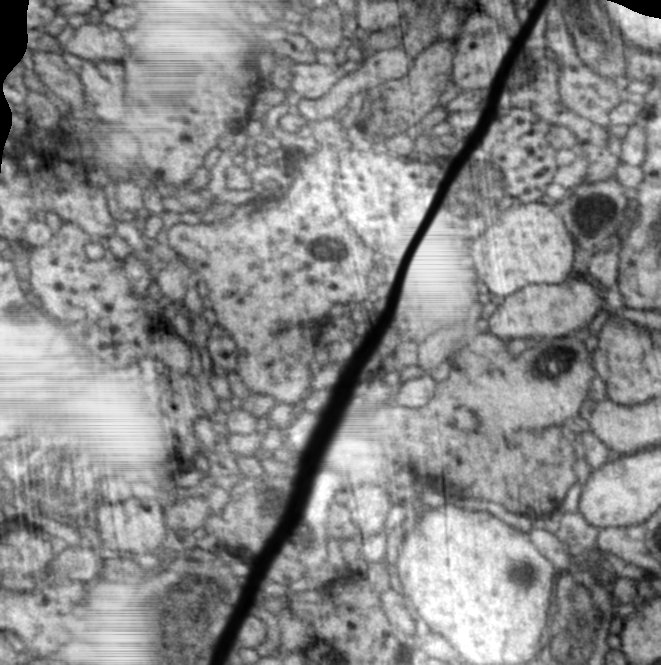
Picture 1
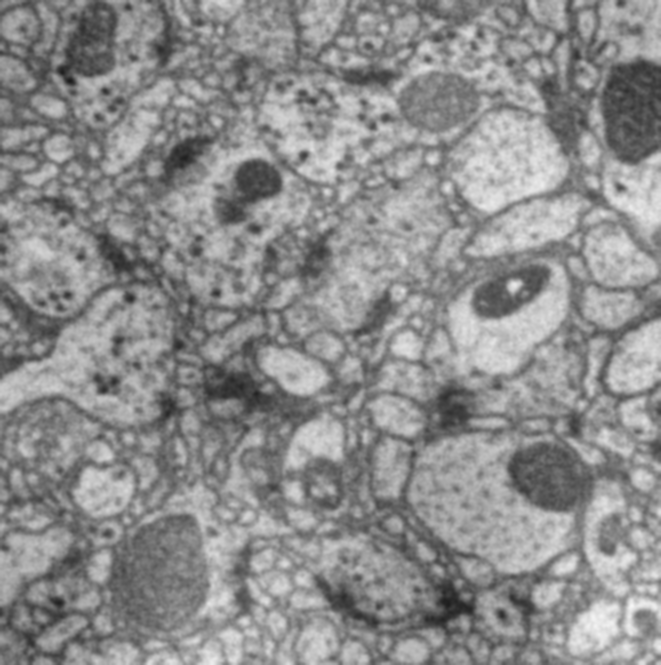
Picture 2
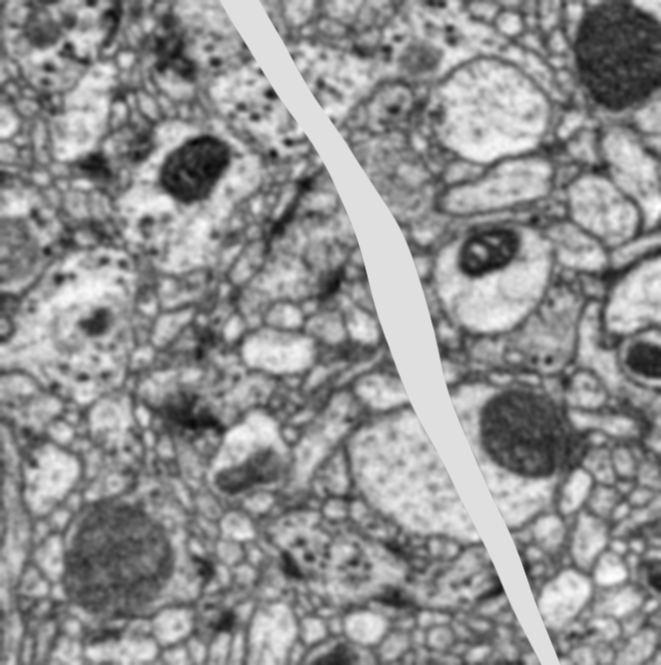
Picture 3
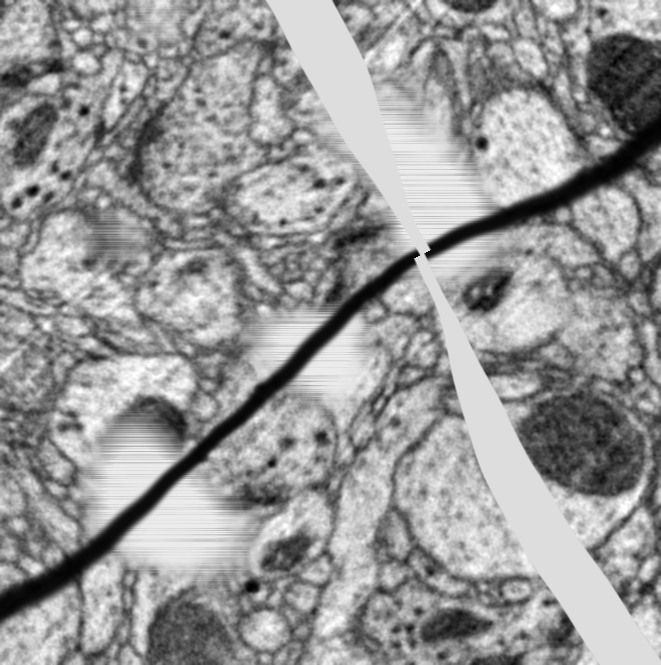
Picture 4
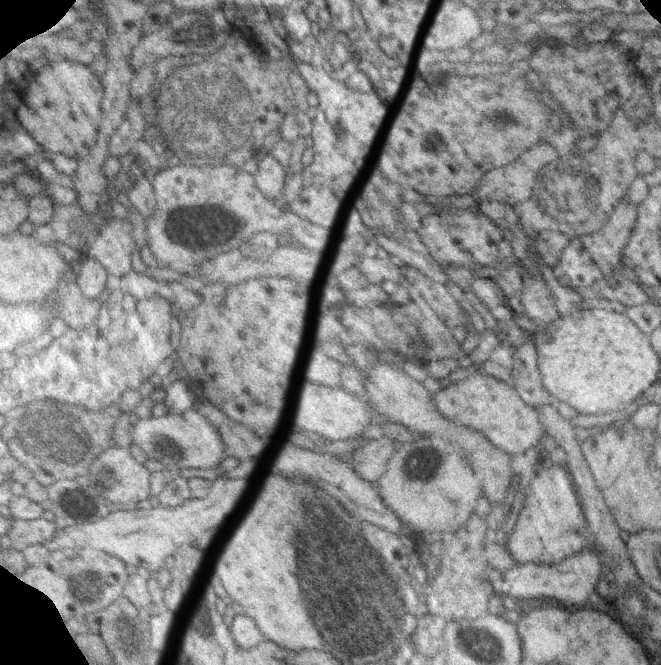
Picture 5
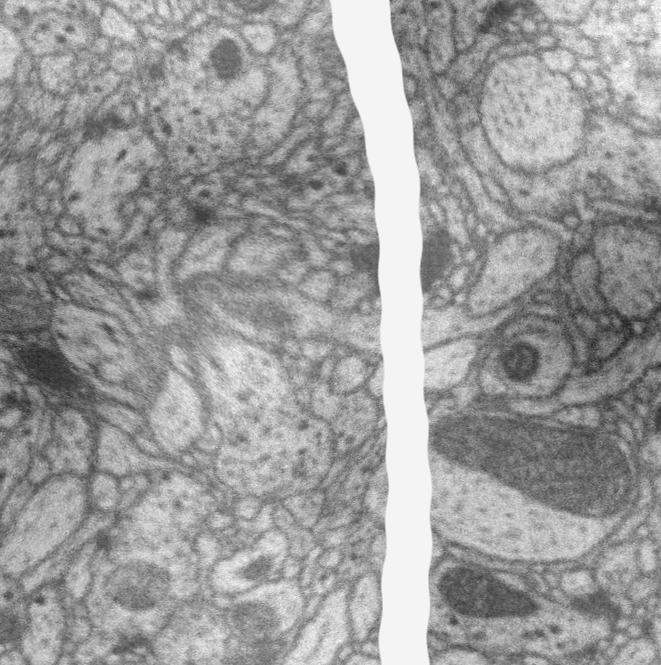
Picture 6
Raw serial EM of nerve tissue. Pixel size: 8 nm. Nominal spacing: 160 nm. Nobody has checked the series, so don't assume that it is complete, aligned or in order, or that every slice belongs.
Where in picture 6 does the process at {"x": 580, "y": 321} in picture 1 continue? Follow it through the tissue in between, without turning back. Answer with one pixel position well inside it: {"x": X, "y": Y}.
{"x": 512, "y": 264}

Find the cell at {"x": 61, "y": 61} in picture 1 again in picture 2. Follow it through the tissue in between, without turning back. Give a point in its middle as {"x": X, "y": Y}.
{"x": 15, "y": 74}

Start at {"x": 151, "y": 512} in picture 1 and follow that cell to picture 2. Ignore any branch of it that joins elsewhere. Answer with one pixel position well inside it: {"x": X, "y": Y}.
{"x": 99, "y": 492}

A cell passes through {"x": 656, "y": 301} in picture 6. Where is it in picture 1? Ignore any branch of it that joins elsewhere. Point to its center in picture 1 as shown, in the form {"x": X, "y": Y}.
{"x": 632, "y": 367}

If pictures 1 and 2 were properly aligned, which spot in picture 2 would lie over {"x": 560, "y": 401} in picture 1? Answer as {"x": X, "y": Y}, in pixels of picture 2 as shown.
{"x": 559, "y": 303}

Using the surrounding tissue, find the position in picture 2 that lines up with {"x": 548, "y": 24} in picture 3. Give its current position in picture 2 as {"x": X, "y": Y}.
{"x": 568, "y": 67}

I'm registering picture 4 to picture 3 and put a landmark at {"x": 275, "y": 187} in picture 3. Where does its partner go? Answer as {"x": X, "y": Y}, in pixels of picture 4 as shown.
{"x": 309, "y": 268}

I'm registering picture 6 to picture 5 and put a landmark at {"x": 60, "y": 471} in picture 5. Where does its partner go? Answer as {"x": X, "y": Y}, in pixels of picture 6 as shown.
{"x": 222, "y": 652}

